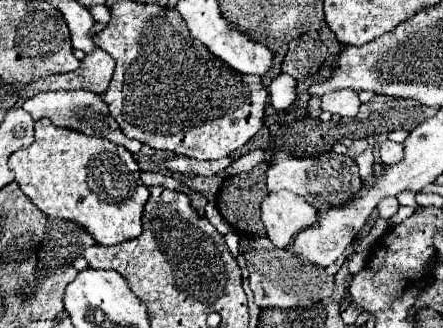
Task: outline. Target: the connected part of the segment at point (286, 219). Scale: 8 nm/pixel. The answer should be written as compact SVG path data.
M290 191L268 193L260 203L260 211L268 239L278 247L290 245L294 233L298 233L302 227L314 225L316 217L316 209L310 207L300 195Z

